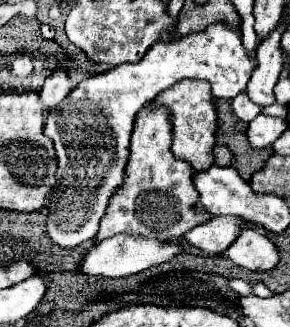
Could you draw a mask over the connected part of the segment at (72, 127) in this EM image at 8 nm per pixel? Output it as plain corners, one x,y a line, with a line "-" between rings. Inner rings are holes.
213,23
201,33
185,35
179,39
169,39
153,45
139,63
119,65
107,73
93,75
81,81
61,105
47,115
45,135
55,143
57,153
57,183
49,197
49,215
47,215
47,233
53,243
59,247
77,247
83,241
95,239
99,231
99,221
107,209
107,201
115,195
115,189
123,183
125,167
129,161
129,139
133,131
135,115
153,101
165,89
171,89
183,79
203,79
211,83
211,93
217,99
235,99
239,93
247,91
247,83
255,69
255,55
249,55
241,41
241,29
227,23

